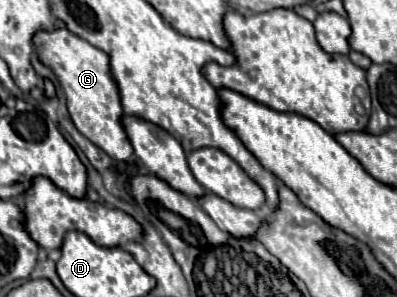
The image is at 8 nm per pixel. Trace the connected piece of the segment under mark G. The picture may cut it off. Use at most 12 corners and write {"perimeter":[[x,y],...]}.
{"perimeter":[[66,28],[38,34],[74,126],[136,166],[110,56]]}

